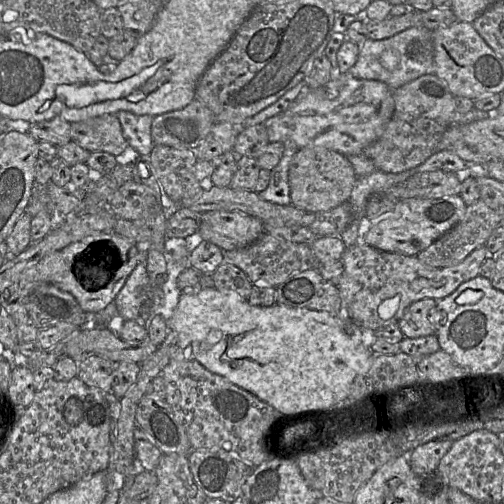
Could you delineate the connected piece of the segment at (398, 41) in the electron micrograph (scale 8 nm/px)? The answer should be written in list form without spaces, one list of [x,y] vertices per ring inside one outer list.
[[[422,26],[410,27],[383,40],[366,39],[358,45],[357,61],[348,70],[354,78],[377,80],[397,89],[422,75],[434,73],[432,31]]]

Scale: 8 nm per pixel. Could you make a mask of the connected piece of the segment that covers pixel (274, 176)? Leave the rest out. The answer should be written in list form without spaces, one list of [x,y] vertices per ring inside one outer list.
[[[290,141],[284,142],[280,162],[270,172],[267,188],[258,193],[260,199],[278,205],[290,205],[289,167],[298,148]]]

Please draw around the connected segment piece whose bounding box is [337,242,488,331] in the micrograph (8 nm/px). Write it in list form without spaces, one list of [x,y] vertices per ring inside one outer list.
[[[358,242],[347,247],[341,258],[344,272],[337,288],[350,319],[363,329],[375,331],[397,323],[413,302],[425,298],[440,300],[451,295],[462,283],[479,275],[487,257],[488,250],[484,245],[454,266],[432,268],[421,263],[417,256],[382,252]]]

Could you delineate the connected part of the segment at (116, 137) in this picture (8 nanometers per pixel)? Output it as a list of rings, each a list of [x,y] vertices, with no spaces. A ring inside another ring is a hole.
[[[102,115],[71,124],[71,137],[90,153],[106,152],[119,156],[129,146],[116,115]]]

